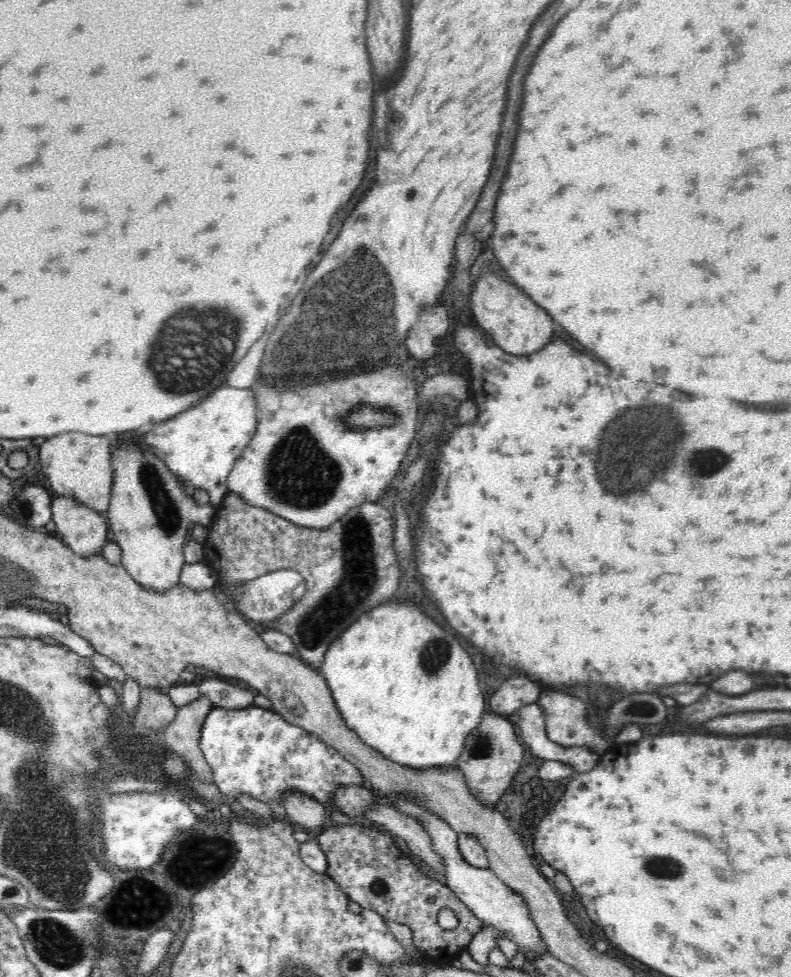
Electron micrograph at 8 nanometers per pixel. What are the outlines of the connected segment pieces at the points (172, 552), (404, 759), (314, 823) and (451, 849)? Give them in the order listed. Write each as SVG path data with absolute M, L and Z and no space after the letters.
M122 442L112 452L113 488L108 507L108 524L110 524L111 541L122 549L121 564L128 575L136 580L144 589L150 591L165 591L180 583L181 568L184 566L183 548L188 540L190 528L200 524L208 527L216 514L217 506L210 503L198 505L193 497L188 497L180 487L178 477L166 467L160 457L154 455L152 448L146 442Z
M399 594L359 616L334 640L320 671L346 727L388 759L416 769L456 766L465 738L480 724L486 706L478 690L478 670L460 642Z
M284 792L282 804L286 810L286 820L299 824L305 830L319 831L326 820L329 810L314 798L300 792Z
M387 797L392 800L392 804L394 804L398 813L416 821L430 835L434 853L438 857L442 857L442 861L444 861L443 869L447 886L479 920L482 920L485 925L490 925L502 933L506 933L504 938L515 942L518 950L524 953L528 951L532 956L541 956L548 953L547 946L541 938L536 924L531 920L529 908L522 896L512 891L489 868L476 868L463 860L458 845L458 833L452 827L440 816L429 812L423 806L423 802L419 802L419 800Z

